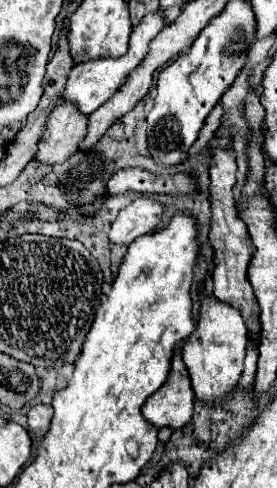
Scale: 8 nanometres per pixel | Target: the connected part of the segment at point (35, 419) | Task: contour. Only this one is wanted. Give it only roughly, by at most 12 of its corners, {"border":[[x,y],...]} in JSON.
{"border":[[37,404],[27,412],[37,438],[51,428],[51,406]]}

